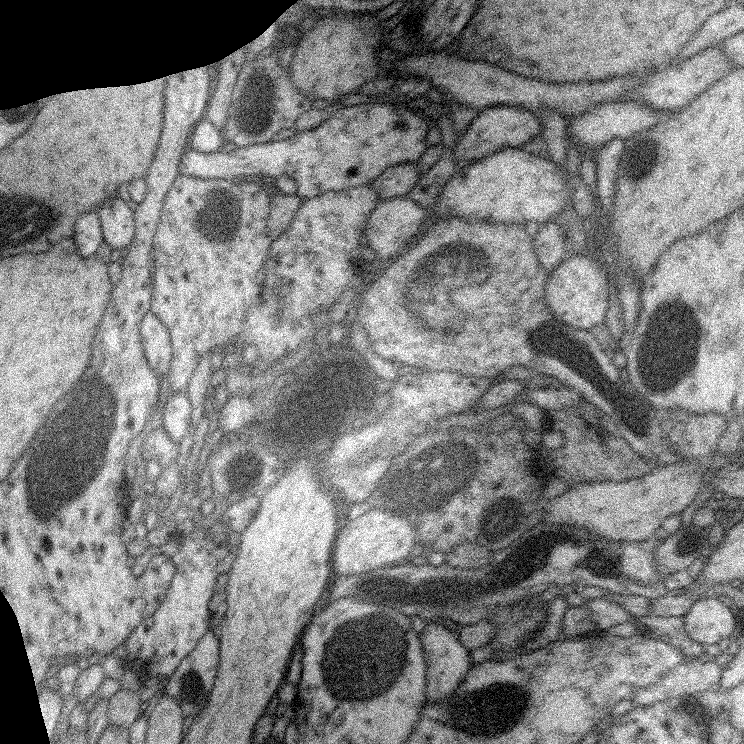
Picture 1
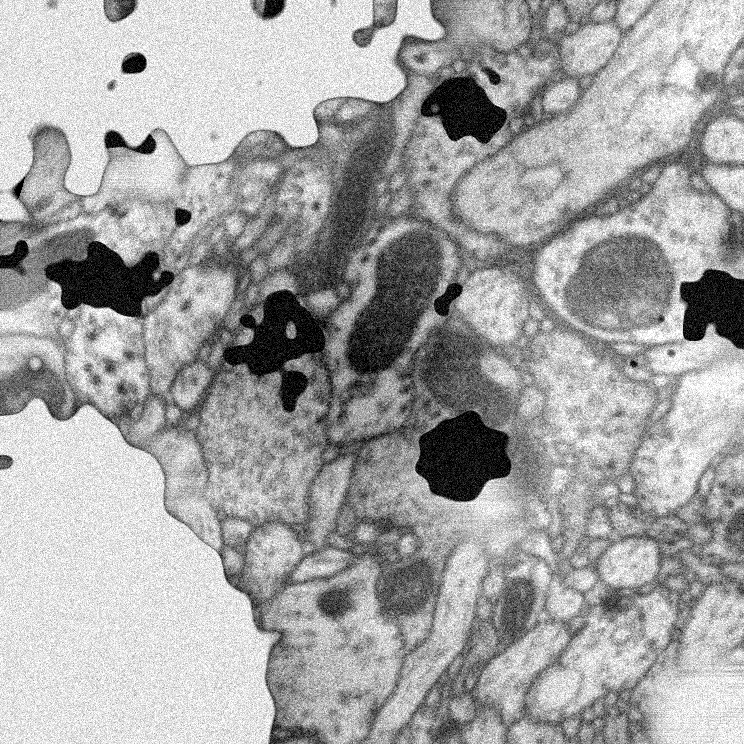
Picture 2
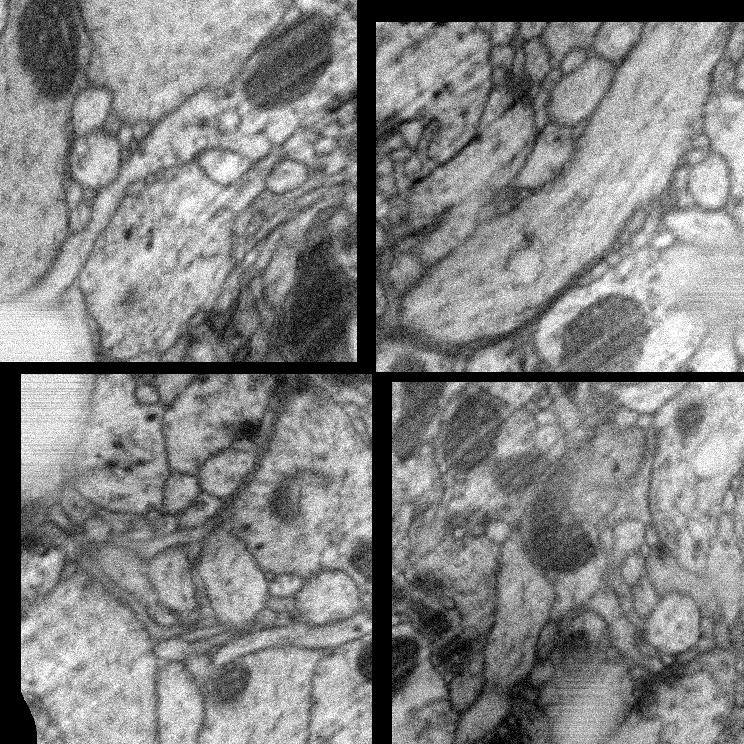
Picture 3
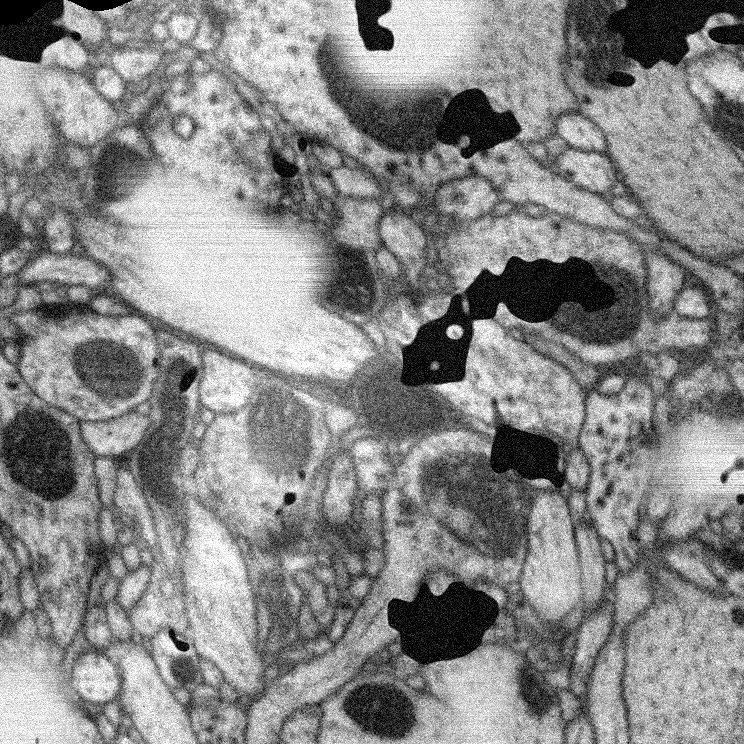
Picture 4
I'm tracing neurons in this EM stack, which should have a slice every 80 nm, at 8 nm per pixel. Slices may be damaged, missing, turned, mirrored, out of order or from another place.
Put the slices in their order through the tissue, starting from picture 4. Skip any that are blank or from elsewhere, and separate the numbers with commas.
4, 1, 3, 2

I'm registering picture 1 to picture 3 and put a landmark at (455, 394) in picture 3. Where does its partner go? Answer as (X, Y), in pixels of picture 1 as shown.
(392, 479)

